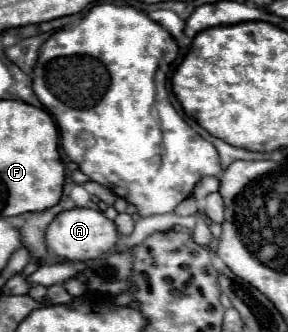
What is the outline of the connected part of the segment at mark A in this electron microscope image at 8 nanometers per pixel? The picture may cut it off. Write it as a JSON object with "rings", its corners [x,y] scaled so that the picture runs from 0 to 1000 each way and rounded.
{"rings":[[[253,627],[212,639],[163,687],[156,705],[156,741],[177,765],[191,765],[205,783],[233,789],[309,789],[337,783],[358,765],[385,759],[392,741],[406,735],[413,705],[399,693],[399,675],[365,657],[358,639],[316,633],[316,627]]]}

